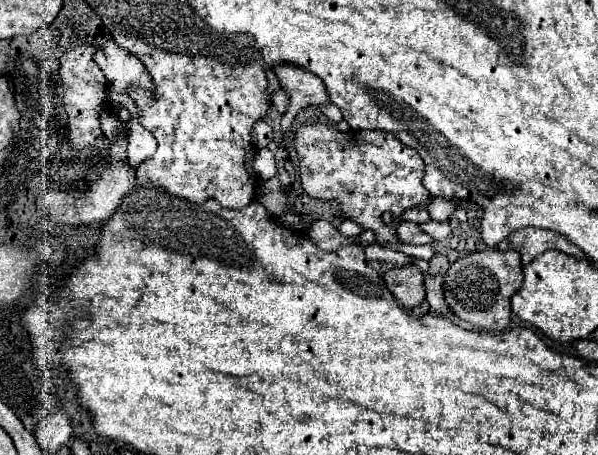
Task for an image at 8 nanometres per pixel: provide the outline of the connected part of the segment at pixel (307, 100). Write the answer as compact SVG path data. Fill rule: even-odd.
M281 64L275 68L275 74L281 82L281 88L289 94L289 108L281 120L281 131L290 131L292 122L301 108L329 104L327 88L319 76L291 64Z

